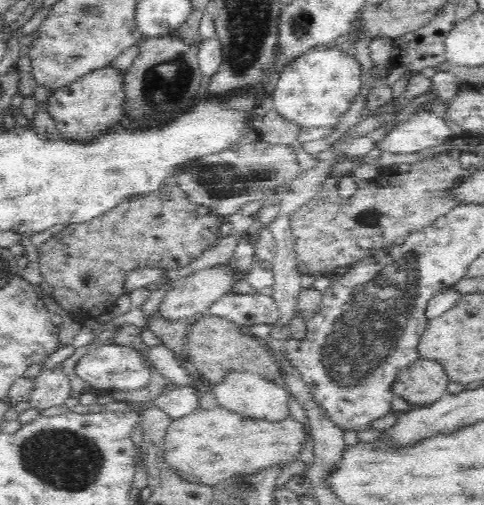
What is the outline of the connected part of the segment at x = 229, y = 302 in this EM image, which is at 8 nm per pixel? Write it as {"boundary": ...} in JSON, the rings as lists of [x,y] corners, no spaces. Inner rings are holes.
{"boundary":[[[227,293],[210,305],[207,313],[231,319],[240,328],[256,325],[277,325],[280,320],[278,303],[272,295]]]}

